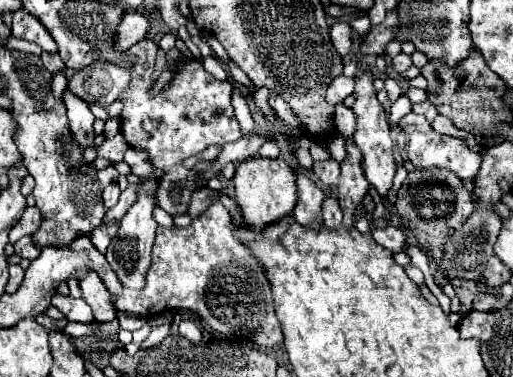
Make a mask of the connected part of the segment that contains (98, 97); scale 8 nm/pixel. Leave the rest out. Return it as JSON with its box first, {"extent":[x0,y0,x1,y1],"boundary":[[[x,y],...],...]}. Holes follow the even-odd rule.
{"extent":[68,61,130,107],"boundary":[[[100,61],[76,73],[74,81],[68,81],[68,87],[84,101],[108,107],[120,97],[120,93],[128,87],[128,83],[130,83],[128,69],[120,69],[118,65]],[[76,79],[78,85],[82,85],[82,89],[76,85]]]}

